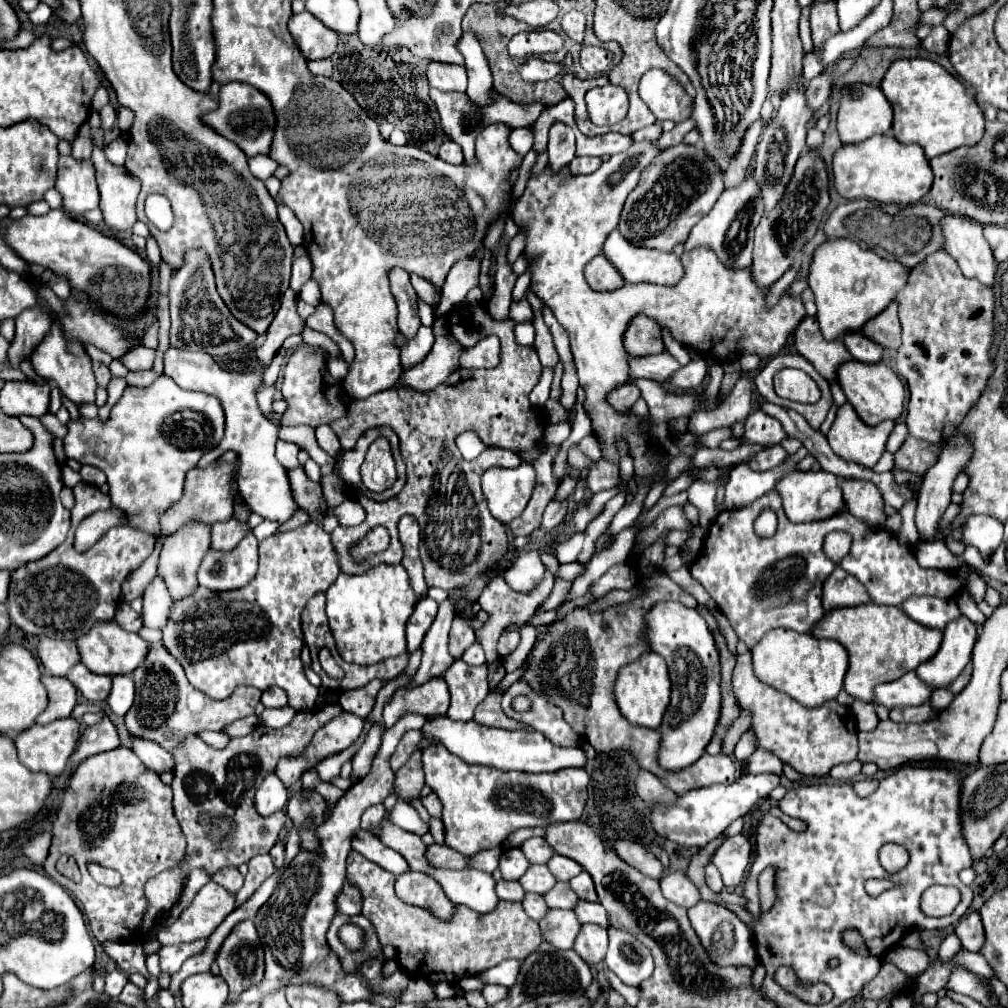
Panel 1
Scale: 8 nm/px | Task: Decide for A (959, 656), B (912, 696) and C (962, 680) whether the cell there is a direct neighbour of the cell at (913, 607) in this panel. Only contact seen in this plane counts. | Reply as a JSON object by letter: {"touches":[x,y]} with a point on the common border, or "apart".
{"A":{"touches":[951,621]},"B":"apart","C":"apart"}

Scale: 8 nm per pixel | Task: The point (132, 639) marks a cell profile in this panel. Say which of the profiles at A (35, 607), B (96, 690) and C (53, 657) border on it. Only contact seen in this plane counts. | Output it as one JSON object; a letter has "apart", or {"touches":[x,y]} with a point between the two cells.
{"A":{"touches":[93,625]},"B":{"touches":[94,672]},"C":{"touches":[78,650]}}

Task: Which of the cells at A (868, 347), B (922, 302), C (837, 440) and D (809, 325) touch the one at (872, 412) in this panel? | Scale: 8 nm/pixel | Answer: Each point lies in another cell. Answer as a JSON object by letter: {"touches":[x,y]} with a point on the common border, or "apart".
{"A":{"touches":[866,362]},"B":{"touches":[899,376]},"C":{"touches":[865,421]},"D":{"touches":[838,366]}}

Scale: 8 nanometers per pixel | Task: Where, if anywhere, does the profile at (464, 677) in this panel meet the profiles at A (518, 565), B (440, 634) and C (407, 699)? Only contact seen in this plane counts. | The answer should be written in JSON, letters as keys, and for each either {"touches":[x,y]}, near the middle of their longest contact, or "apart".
{"A":"apart","B":{"touches":[448,669]},"C":{"touches":[449,694]}}

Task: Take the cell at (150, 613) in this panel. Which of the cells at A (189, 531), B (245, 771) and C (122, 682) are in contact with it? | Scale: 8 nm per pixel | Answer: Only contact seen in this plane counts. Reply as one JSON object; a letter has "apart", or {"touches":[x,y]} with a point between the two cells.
{"A":{"touches":[165,586]},"B":"apart","C":"apart"}

